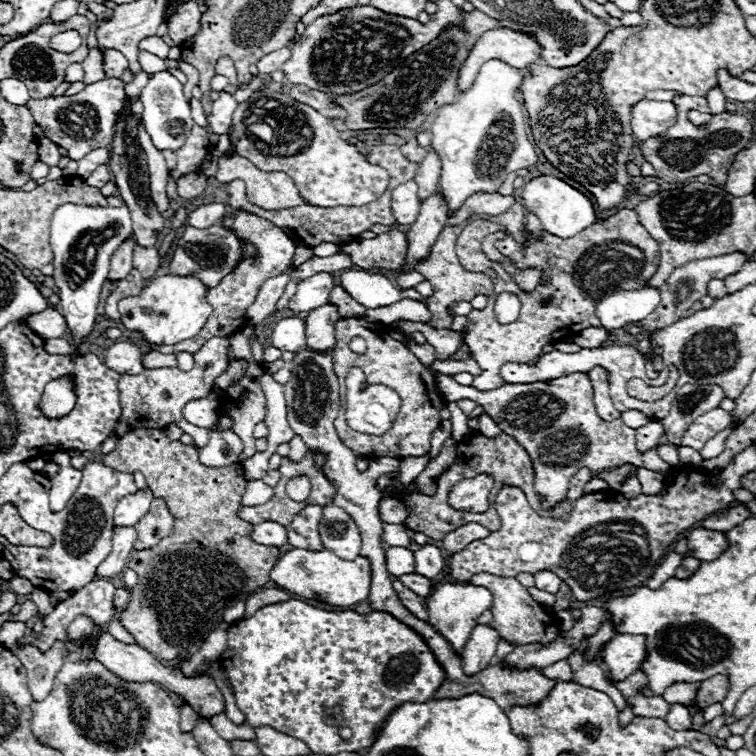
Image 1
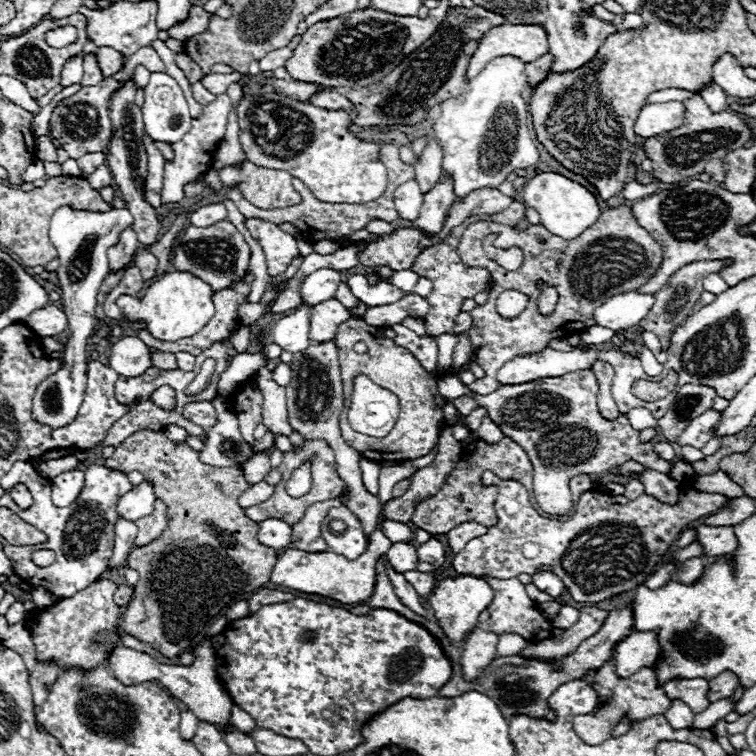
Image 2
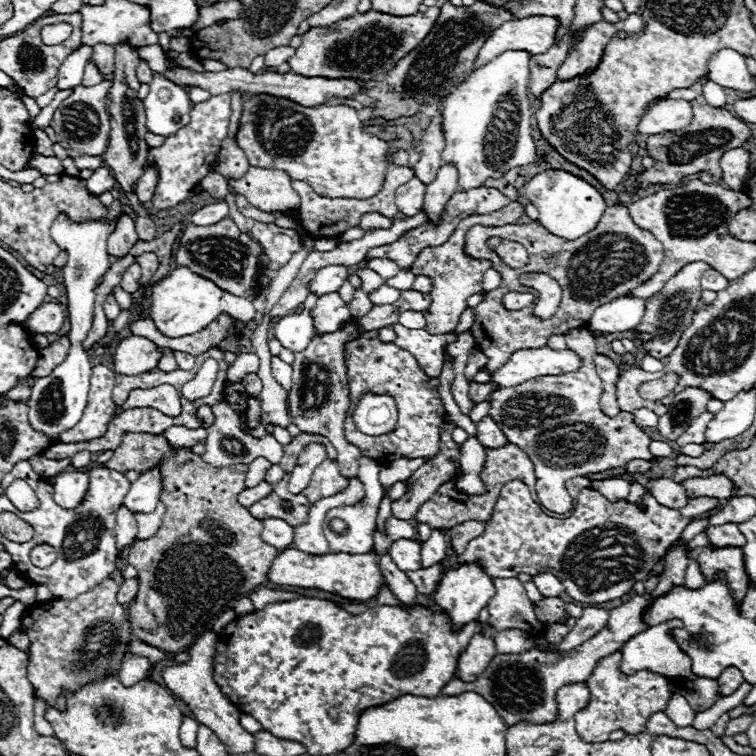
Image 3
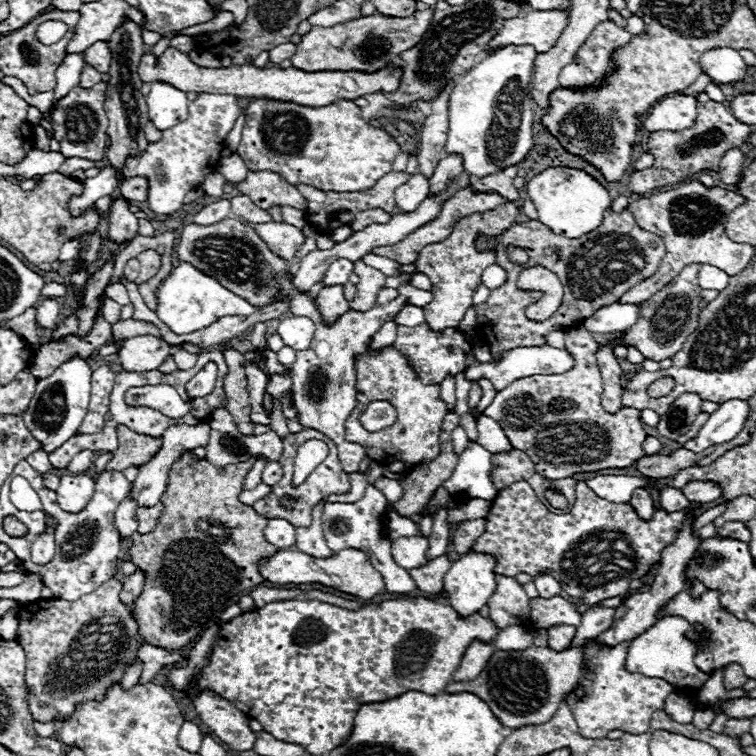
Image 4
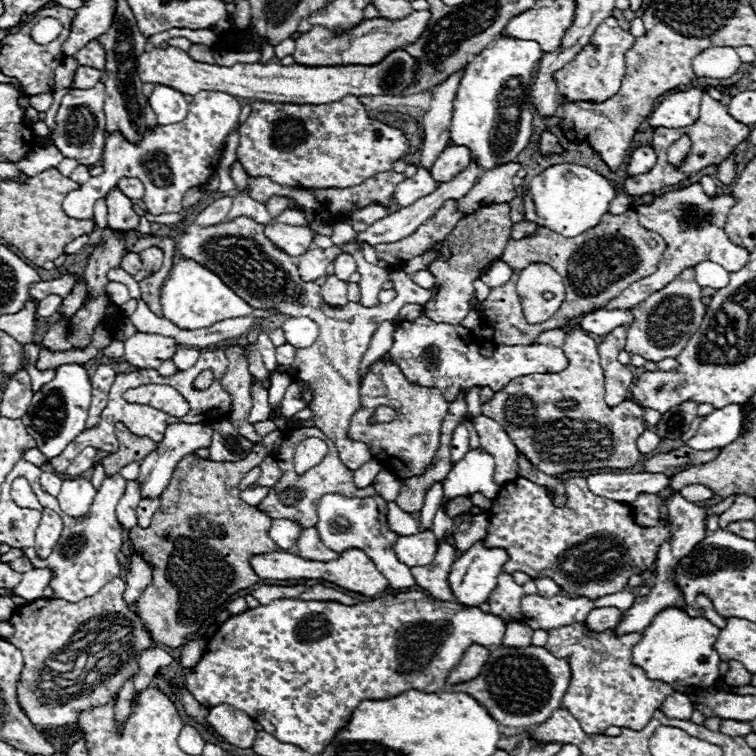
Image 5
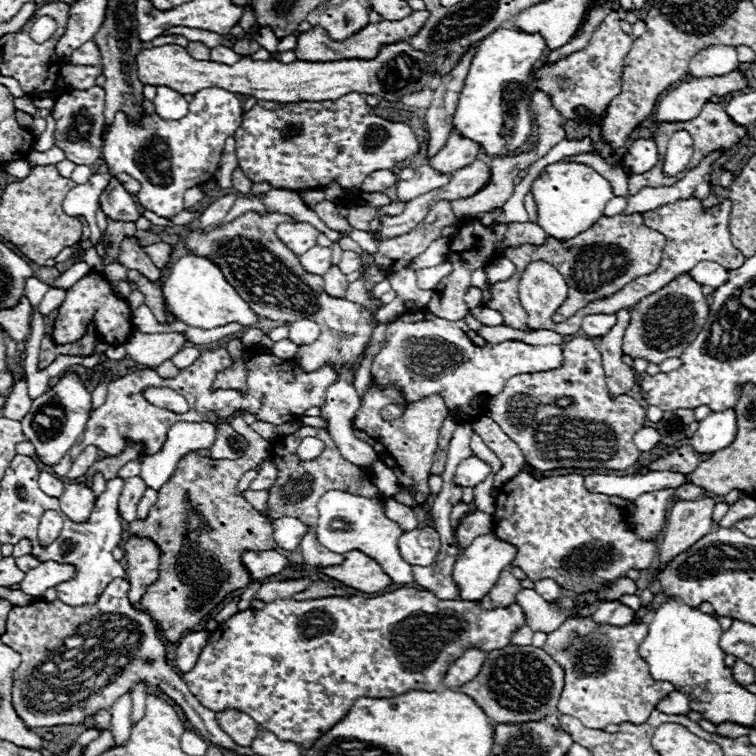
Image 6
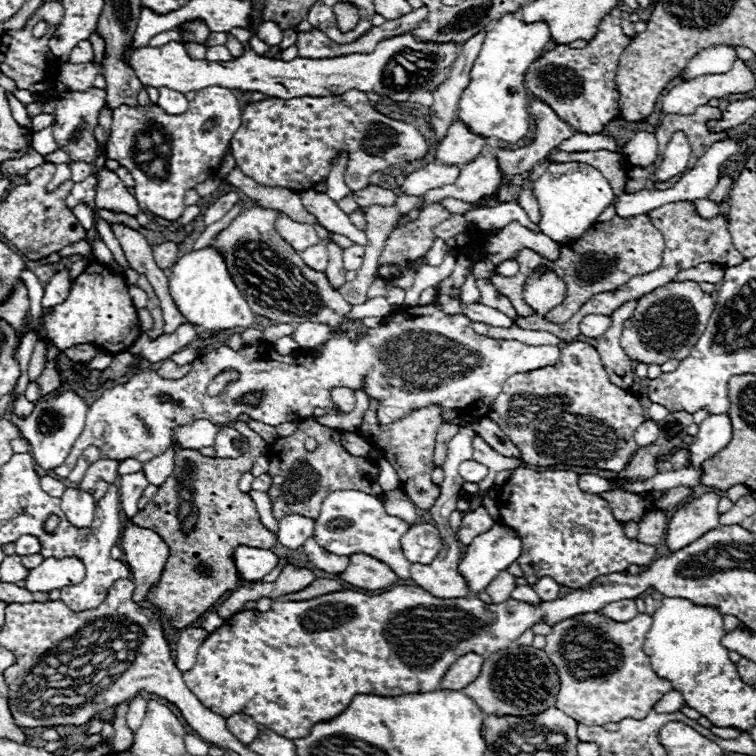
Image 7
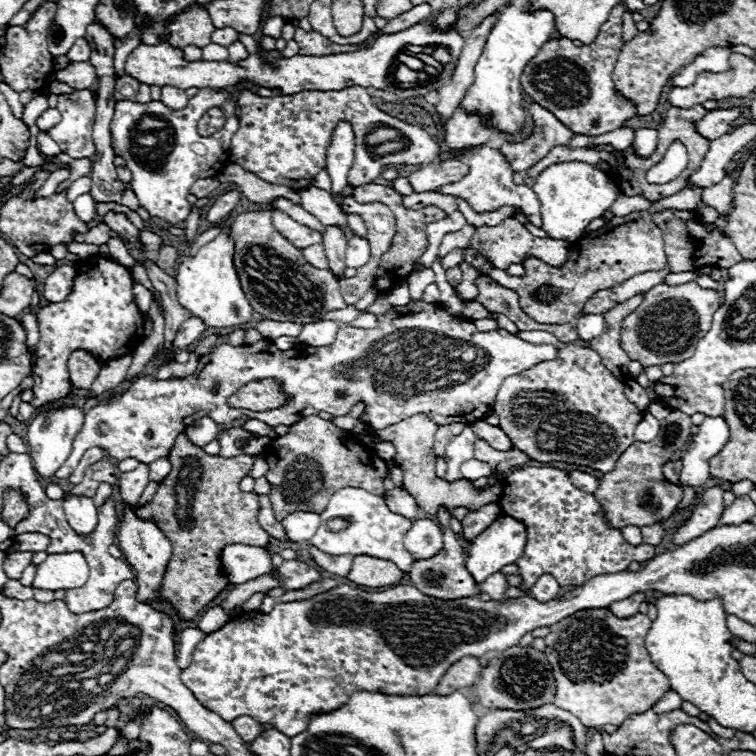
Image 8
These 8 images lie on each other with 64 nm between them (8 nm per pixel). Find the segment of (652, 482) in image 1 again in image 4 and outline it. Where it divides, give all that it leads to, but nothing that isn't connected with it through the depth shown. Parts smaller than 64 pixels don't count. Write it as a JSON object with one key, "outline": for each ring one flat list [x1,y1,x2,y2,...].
{"outline":[[666,484,666,486,658,488,658,504,662,508,666,508,668,512,678,512,678,510,686,510,690,502,686,500,686,496,682,494,680,488]]}

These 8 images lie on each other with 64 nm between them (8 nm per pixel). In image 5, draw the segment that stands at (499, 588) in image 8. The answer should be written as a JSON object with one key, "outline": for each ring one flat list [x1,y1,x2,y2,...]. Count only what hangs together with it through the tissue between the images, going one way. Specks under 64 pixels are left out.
{"outline":[[500,574,498,576,498,584,496,584,496,590,492,592,488,604,490,604,490,612,504,618,504,620,510,620,510,622,518,622,522,620,522,614,520,614,520,600,524,596,524,590,522,586,518,586,510,574]]}

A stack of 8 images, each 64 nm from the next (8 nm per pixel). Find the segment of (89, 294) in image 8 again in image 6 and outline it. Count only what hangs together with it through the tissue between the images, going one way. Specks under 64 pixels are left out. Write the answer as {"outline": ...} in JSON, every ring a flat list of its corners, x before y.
{"outline":[[90,272,88,276,84,276,82,280,78,280,68,292,64,302,58,308,58,316,54,320,54,328,52,328,52,336,58,344,70,344,76,342,84,336,86,332,86,324,88,320,94,318,96,322,96,332,112,346,120,346,128,340,128,336,134,332,132,330,132,320,130,320,130,308,124,300,116,298,112,294,110,282,100,278,98,274]]}

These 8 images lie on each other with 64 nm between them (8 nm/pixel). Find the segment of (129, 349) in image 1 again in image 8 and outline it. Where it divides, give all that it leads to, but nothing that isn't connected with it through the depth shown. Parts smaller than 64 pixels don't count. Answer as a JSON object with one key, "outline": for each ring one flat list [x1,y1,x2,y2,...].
{"outline":[[188,318,182,326,180,332,174,338,174,350,184,350,190,344,194,344,196,340,200,340,200,334,206,330,204,322,198,318]]}

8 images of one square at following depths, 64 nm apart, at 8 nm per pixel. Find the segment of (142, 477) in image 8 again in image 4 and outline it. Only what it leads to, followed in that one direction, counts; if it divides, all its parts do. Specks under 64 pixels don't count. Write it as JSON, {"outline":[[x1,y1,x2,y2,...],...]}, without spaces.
{"outline":[[126,498,118,508,116,508,116,528,120,532,120,538,130,538,138,530,138,520,136,520,136,504]]}

